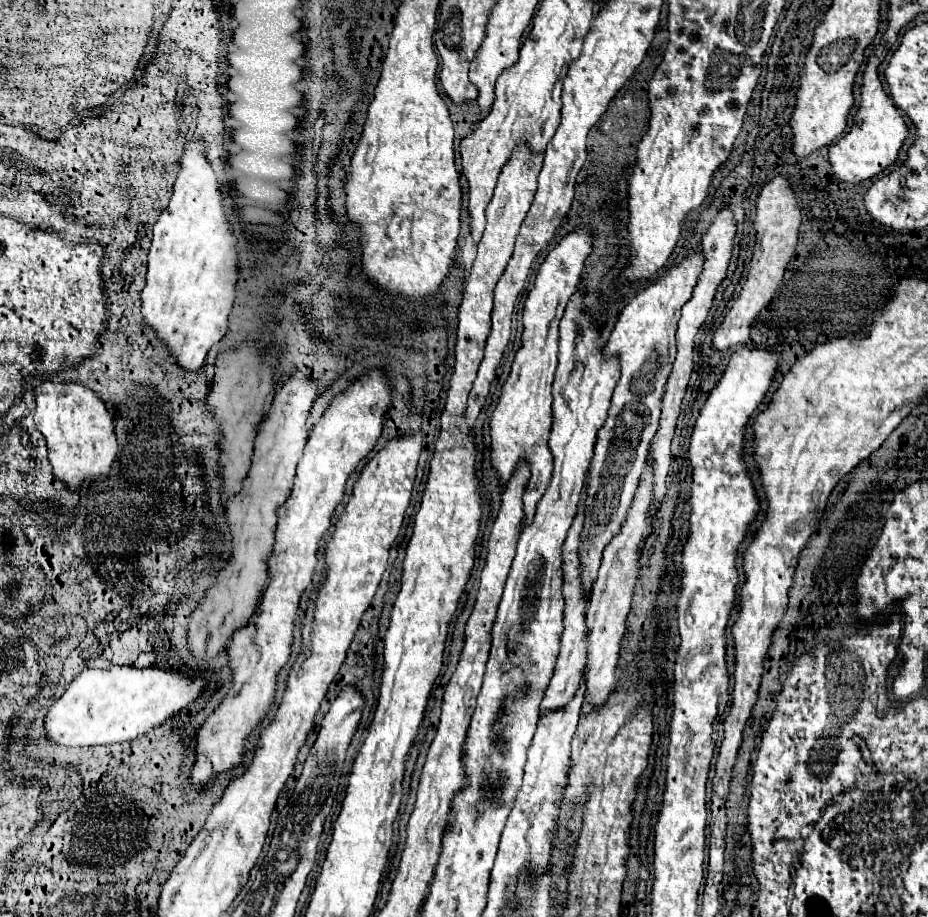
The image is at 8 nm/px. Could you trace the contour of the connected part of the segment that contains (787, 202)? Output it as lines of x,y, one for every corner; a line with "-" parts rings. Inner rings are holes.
776,176
762,188
758,196
758,212
756,212
756,222
754,222
756,246
754,246
754,256
752,256
752,268
748,272
748,280
740,296
734,300
732,310
728,312
722,326
714,332
714,348
726,350
726,348
740,348
746,344
754,318
774,298
776,288
780,280
784,278
786,266
794,256
794,248
798,244
798,234
800,234
800,224
802,224
802,212
798,208
794,190
790,188
786,178

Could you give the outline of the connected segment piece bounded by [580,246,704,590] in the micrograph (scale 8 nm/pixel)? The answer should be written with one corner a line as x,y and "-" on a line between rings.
698,246
678,266
670,268
666,276
640,290
622,310
610,340
606,344
608,356
618,356
622,376
616,384
612,406
608,410
606,424
598,432
594,458
588,472
588,498
586,498
586,522
584,522
584,546
582,556
582,580
586,590
594,584
602,562
602,550
620,532
620,522
628,514
632,494
640,470
644,468
650,442
658,430
658,418
662,412
662,396
676,360
676,330
682,306
692,298
692,290
704,266
704,252

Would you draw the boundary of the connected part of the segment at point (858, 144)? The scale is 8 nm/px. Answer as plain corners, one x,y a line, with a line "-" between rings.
870,56
866,72
864,72
862,104
860,104
858,114
854,116
854,120
858,124
852,126
852,130
846,136
842,136
828,150
832,172
842,182
858,184
858,182
864,182
864,180
870,180
870,178
882,174
886,168
890,168
898,160
900,148
908,136
908,126
906,126
904,118
900,116
898,108
894,106
892,98
886,94
886,90
882,86
878,66
880,66
880,60
875,56

